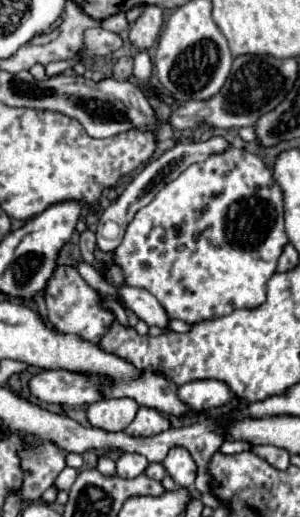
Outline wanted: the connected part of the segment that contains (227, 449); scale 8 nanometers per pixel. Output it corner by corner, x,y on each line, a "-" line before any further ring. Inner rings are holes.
227,440
227,442
223,442
219,452
221,454
237,454
237,452
245,452
249,448
251,448
251,444
247,444
247,442
231,442
231,440

